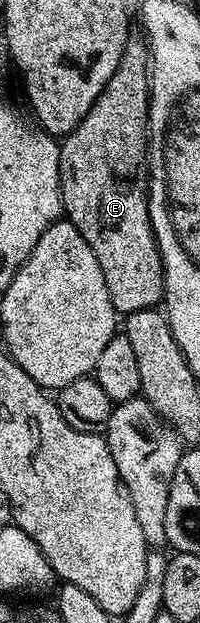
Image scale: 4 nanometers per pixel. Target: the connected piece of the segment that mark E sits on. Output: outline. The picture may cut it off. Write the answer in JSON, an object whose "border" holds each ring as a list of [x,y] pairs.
{"border":[[[134,36],[127,41],[124,52],[120,56],[120,64],[116,64],[116,72],[112,72],[112,80],[108,80],[104,92],[100,92],[96,104],[92,104],[88,116],[84,116],[84,120],[80,120],[80,124],[71,134],[67,134],[61,139],[58,148],[58,175],[60,176],[60,192],[62,193],[62,208],[65,217],[76,228],[76,232],[80,232],[80,236],[84,236],[88,248],[92,248],[92,256],[96,256],[96,260],[100,264],[100,272],[104,272],[104,280],[108,284],[108,296],[112,300],[115,311],[122,316],[131,314],[132,312],[140,312],[141,310],[153,310],[164,298],[162,292],[162,261],[160,260],[160,252],[158,251],[158,245],[152,232],[152,224],[148,216],[148,204],[146,203],[147,176],[145,168],[146,140],[148,137],[146,117],[148,116],[149,107],[150,76],[148,73],[148,47],[141,37],[136,38]]]}

